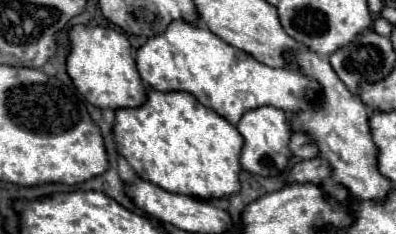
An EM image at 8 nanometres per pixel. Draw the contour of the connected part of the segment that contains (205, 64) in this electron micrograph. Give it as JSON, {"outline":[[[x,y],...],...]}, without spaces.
{"outline":[[[183,19],[171,21],[161,35],[149,37],[137,49],[135,63],[145,85],[159,91],[187,91],[195,95],[201,105],[211,107],[233,125],[243,113],[261,105],[283,111],[307,109],[319,91],[319,85],[307,81],[297,69],[263,65],[249,53],[227,45],[209,29],[191,25]]]}

